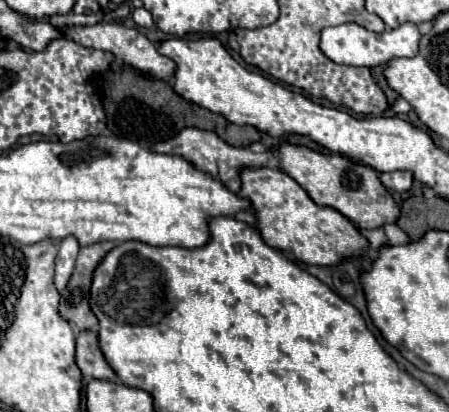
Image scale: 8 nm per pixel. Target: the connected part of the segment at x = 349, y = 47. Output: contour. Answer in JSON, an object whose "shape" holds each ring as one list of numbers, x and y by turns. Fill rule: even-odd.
{"shape":[[347,22,347,24,341,24,341,26,329,26,321,32,321,52,337,62,337,64,347,64,347,66,367,66,367,68,373,68,373,66,381,66,381,64,387,64,391,58,411,58,417,54,417,48,419,48,419,30,415,24,407,22,407,24,401,24,399,28,395,30,385,30,381,34,377,32,369,32,365,30,363,26,357,26,355,22]]}

